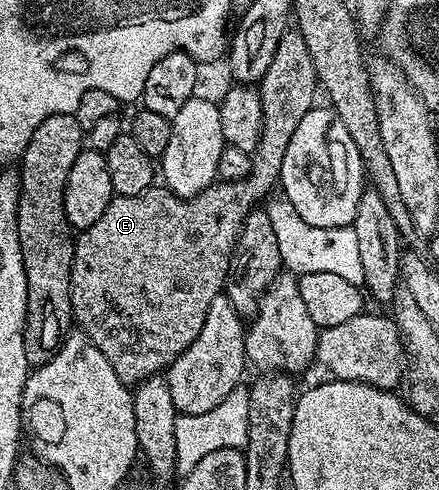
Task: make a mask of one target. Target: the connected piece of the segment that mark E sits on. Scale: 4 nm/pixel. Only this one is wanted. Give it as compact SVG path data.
M286 30L283 38L279 38L279 46L275 49L275 58L271 58L271 66L267 66L267 74L263 74L259 91L263 102L263 134L259 138L259 146L251 153L253 158L251 170L242 180L214 182L211 187L204 188L199 194L186 197L177 196L164 186L148 188L143 190L143 194L114 195L113 201L107 206L107 210L103 210L102 216L96 222L91 222L91 226L82 228L76 233L73 245L73 261L71 262L73 319L76 327L81 327L78 329L101 351L103 358L107 358L107 362L111 362L111 370L115 370L115 374L119 374L121 381L127 385L136 386L142 380L146 380L148 376L164 373L169 365L175 362L175 358L179 358L179 354L183 354L183 350L187 350L187 346L191 346L191 342L195 342L195 338L199 338L199 330L203 330L203 322L207 318L207 309L216 296L222 295L225 280L229 277L229 259L233 256L247 214L262 203L261 199L272 188L276 189L278 187L281 171L283 170L283 154L287 154L287 145L291 143L291 134L295 134L299 122L303 122L303 114L307 114L315 107L316 100L313 99L316 98L317 92L319 96L319 81L315 70L315 62L311 62L311 50L307 50L307 42L303 42L300 32Z

